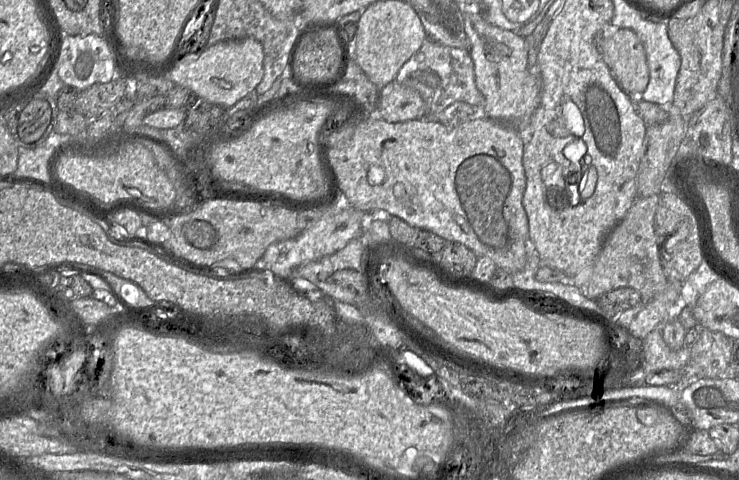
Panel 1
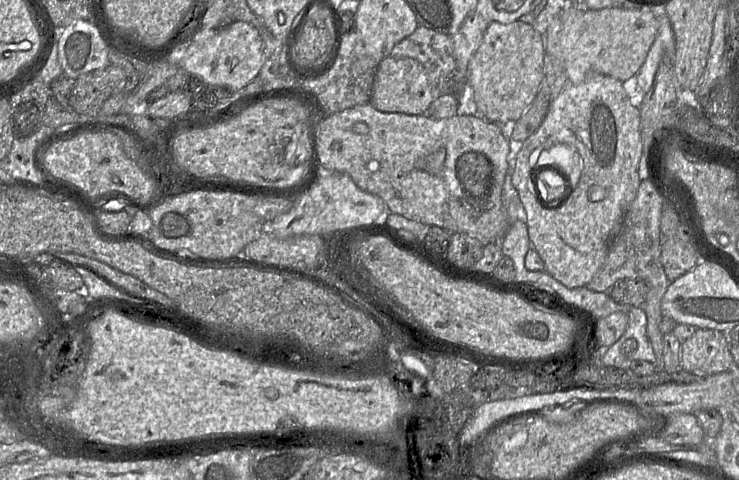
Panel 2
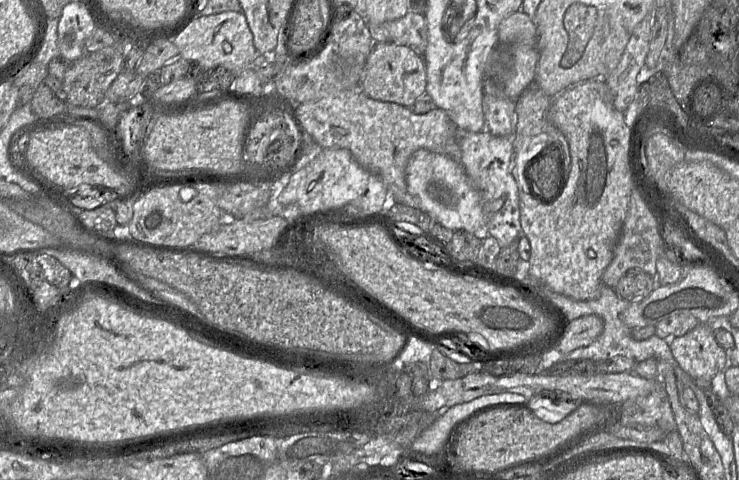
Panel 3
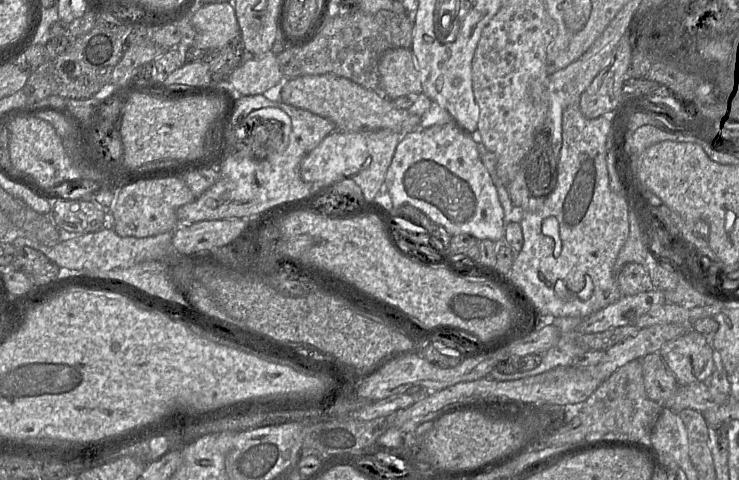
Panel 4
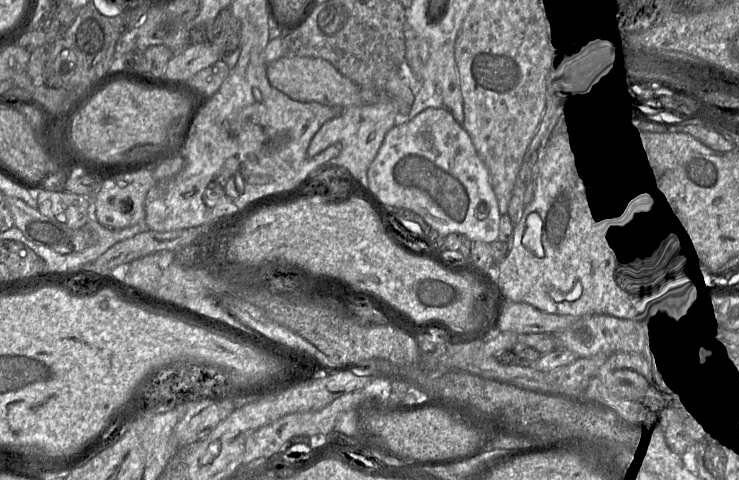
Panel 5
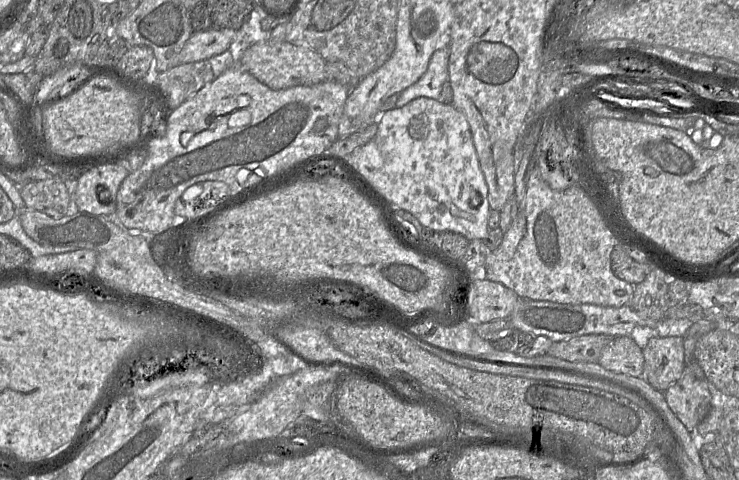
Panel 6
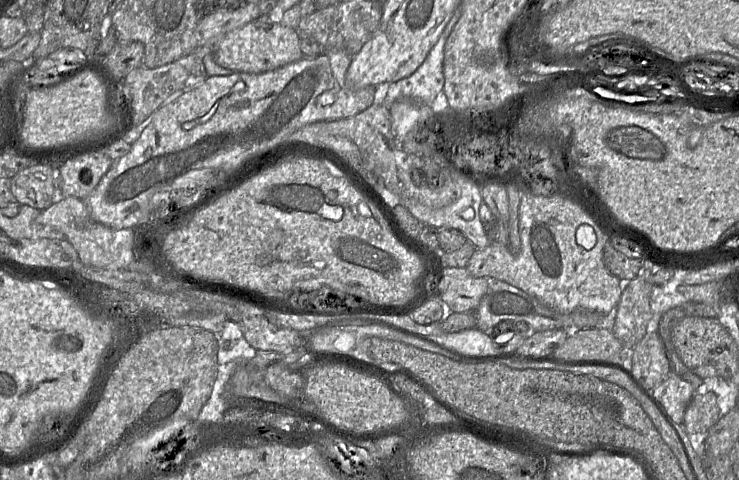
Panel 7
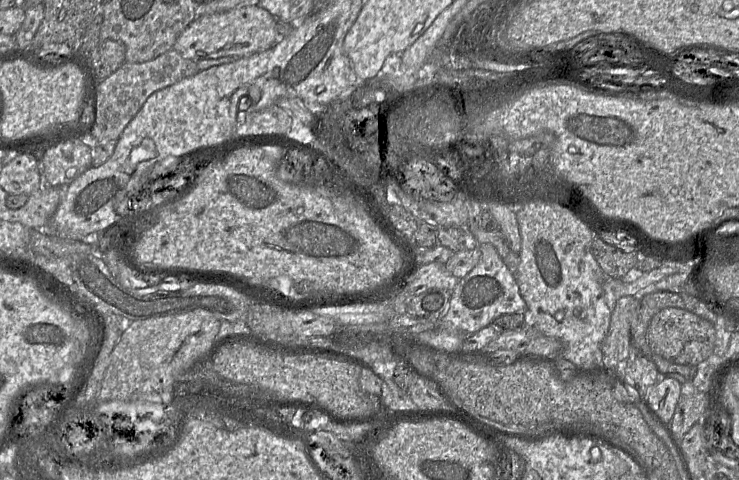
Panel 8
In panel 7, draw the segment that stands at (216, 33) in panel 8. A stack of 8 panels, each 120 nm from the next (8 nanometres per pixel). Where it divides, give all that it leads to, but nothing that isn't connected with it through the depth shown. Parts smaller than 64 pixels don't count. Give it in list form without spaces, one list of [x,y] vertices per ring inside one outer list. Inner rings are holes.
[[[261,15],[242,28],[226,34],[212,46],[212,55],[218,65],[233,72],[250,74],[272,71],[304,57],[298,30],[287,27],[281,22],[273,22],[268,15]]]

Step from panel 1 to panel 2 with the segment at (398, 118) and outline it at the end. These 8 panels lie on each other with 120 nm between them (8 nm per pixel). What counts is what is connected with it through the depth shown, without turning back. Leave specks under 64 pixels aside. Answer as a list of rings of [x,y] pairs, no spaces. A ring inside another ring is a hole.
[[[393,57],[383,58],[374,75],[370,102],[381,112],[397,112],[420,115],[427,112],[434,101],[434,89],[424,67],[414,59]]]

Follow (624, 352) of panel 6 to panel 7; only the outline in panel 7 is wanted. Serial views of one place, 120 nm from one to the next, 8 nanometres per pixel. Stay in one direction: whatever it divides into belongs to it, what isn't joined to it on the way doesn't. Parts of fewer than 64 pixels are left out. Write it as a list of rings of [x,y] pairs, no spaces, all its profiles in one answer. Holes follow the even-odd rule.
[[[592,328],[569,334],[550,358],[606,363],[631,372],[632,350],[626,349],[611,329]]]

